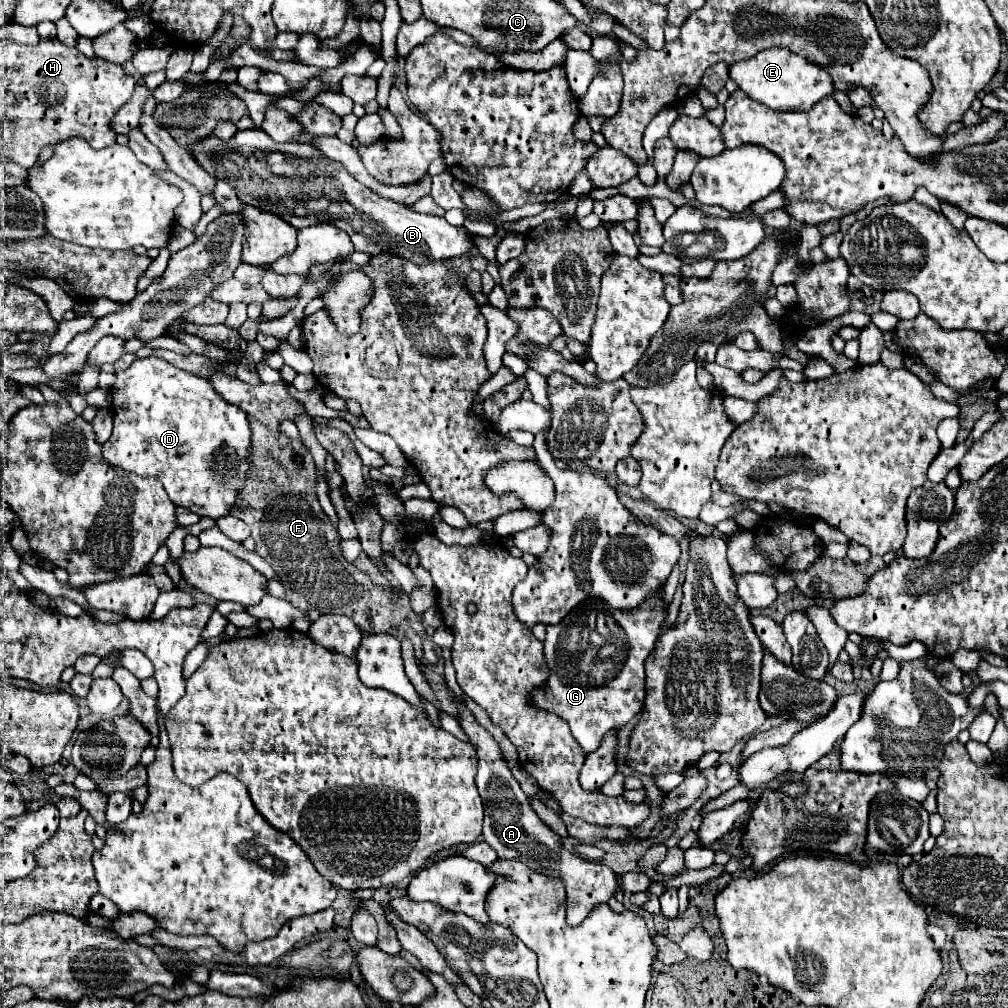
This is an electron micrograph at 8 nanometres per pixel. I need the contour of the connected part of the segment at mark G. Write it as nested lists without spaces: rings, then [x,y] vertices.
[[[661,592],[651,596],[641,608],[633,612],[617,612],[609,606],[577,606],[561,624],[547,626],[545,638],[545,660],[549,668],[549,678],[543,686],[531,690],[529,702],[533,708],[549,710],[561,716],[569,728],[577,744],[583,748],[585,754],[591,754],[599,748],[603,736],[611,730],[621,730],[629,724],[643,708],[645,698],[645,658],[655,646],[655,640],[661,632],[661,624],[665,620],[665,610],[661,606]]]

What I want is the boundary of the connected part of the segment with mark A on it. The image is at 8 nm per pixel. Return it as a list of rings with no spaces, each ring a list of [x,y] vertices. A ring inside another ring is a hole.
[[[457,698],[457,708],[461,712],[459,724],[463,726],[463,730],[467,732],[467,736],[471,738],[479,754],[477,788],[485,806],[485,822],[483,822],[485,842],[491,848],[495,848],[499,858],[503,860],[521,860],[523,864],[529,864],[529,868],[537,872],[545,872],[545,876],[561,878],[567,890],[567,924],[569,926],[581,924],[591,910],[595,910],[599,904],[609,902],[609,898],[613,898],[619,892],[617,874],[603,864],[585,862],[583,858],[563,848],[561,838],[533,812],[527,796],[523,794],[519,782],[513,778],[493,736],[475,722],[473,714],[467,710],[461,698]]]

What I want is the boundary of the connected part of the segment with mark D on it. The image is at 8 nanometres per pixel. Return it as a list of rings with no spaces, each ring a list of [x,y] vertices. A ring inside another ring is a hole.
[[[157,356],[139,358],[131,368],[117,372],[111,396],[115,426],[111,438],[103,444],[105,460],[109,460],[109,464],[129,468],[139,476],[157,478],[175,506],[183,506],[213,520],[227,516],[247,480],[251,438],[247,414],[241,412],[239,406],[223,400],[223,396],[219,396],[205,378],[179,370]]]

